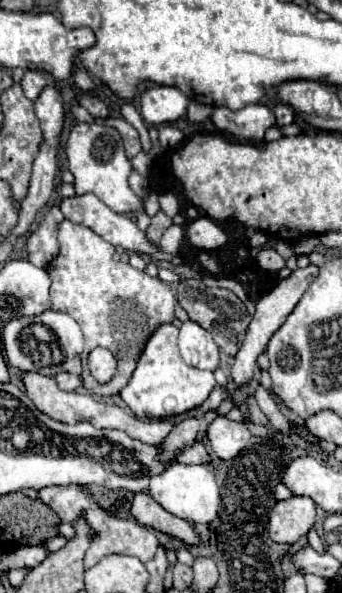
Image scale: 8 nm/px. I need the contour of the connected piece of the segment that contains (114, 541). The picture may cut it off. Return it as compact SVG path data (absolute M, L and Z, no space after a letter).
M75 484L47 486L47 488L39 490L39 500L43 504L47 504L61 518L61 522L75 526L75 520L79 520L79 516L83 516L83 520L87 520L87 524L91 524L91 528L97 532L97 537L90 544L84 557L86 569L93 567L110 554L127 554L127 556L135 556L143 562L147 562L155 556L155 550L159 544L155 532L147 526L141 526L137 520L123 520L121 516L115 516L113 512L103 508L99 504L99 498L95 498L85 486L75 486Z

